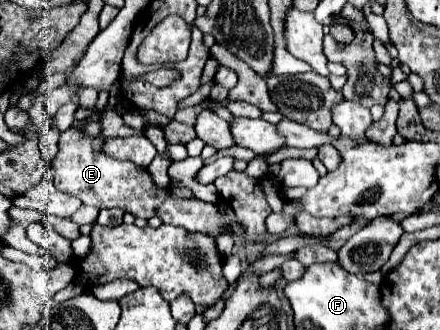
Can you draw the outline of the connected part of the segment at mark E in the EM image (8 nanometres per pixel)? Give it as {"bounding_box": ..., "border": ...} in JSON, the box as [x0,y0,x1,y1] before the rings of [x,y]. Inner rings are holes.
{"bounding_box":[47,128,231,240],"border":[[[81,128],[63,132],[59,138],[59,154],[53,158],[51,166],[47,166],[55,186],[77,196],[85,206],[121,208],[136,218],[159,216],[163,224],[181,226],[189,234],[207,234],[213,240],[217,240],[221,234],[231,234],[231,218],[229,214],[221,212],[217,204],[203,202],[199,198],[173,198],[167,188],[161,188],[153,182],[145,166],[137,166],[135,162],[121,162],[105,154],[103,146],[105,136],[89,136]]]}

